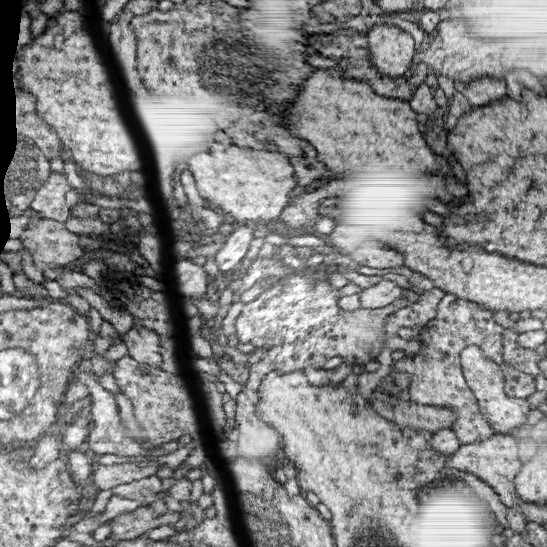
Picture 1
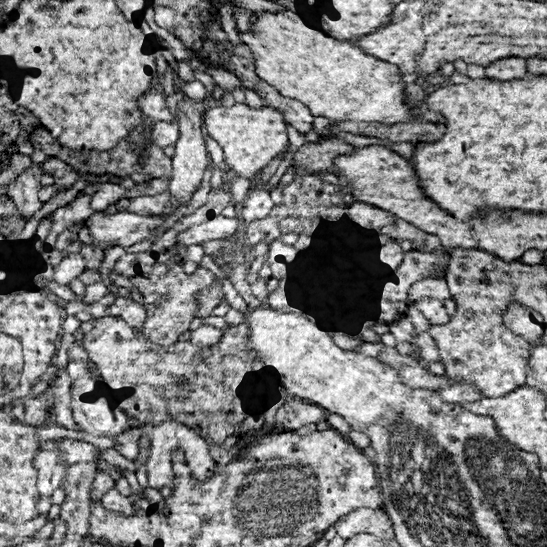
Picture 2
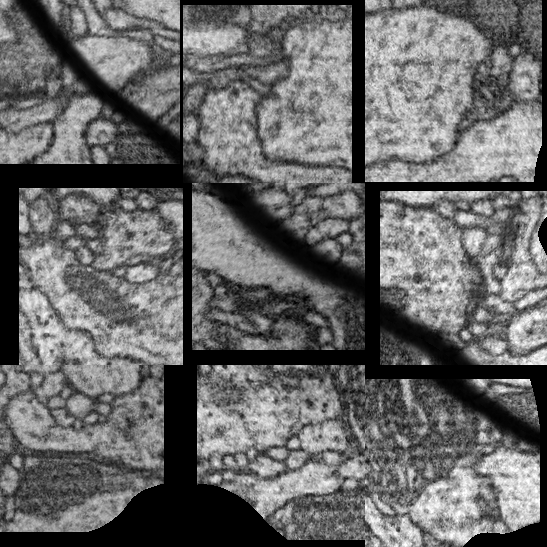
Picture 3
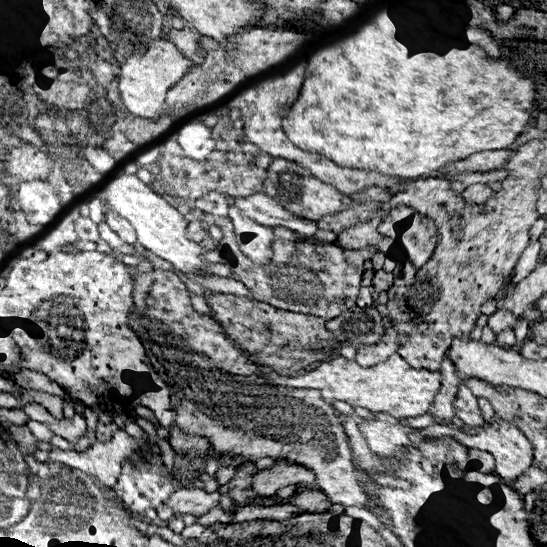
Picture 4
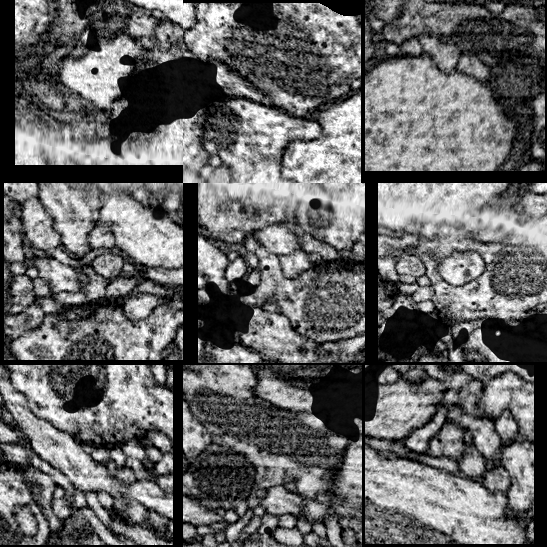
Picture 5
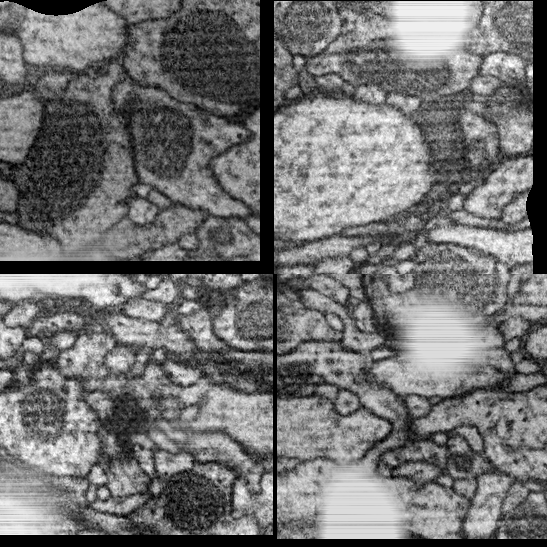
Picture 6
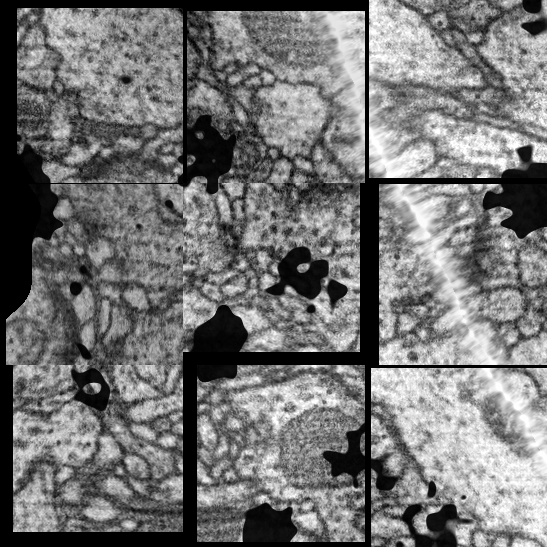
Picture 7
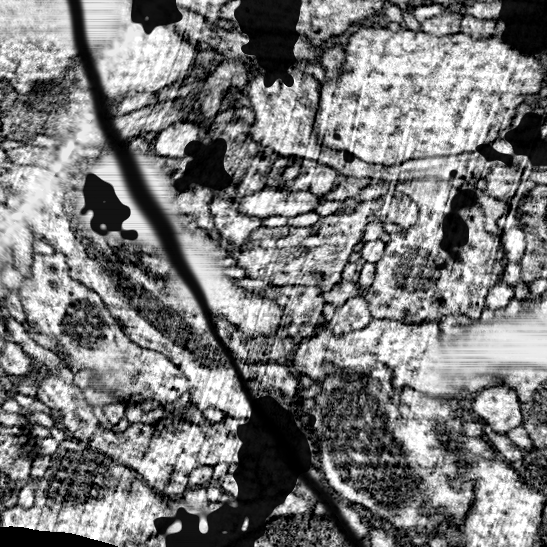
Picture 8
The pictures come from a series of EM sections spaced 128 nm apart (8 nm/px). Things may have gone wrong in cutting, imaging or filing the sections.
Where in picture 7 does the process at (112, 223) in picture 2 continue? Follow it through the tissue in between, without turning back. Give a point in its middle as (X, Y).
(177, 191)

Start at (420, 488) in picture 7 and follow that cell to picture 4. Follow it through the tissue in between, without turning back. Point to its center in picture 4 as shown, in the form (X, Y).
(280, 476)

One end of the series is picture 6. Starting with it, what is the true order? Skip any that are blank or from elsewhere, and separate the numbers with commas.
6, 5, 4, 8, 3, 2, 1, 7

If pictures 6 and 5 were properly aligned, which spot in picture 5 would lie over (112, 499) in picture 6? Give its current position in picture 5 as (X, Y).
(136, 464)

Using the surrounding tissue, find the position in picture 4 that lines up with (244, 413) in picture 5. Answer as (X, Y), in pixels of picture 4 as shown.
(220, 381)

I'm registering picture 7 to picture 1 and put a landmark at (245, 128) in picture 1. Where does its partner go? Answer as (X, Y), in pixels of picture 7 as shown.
(282, 62)

